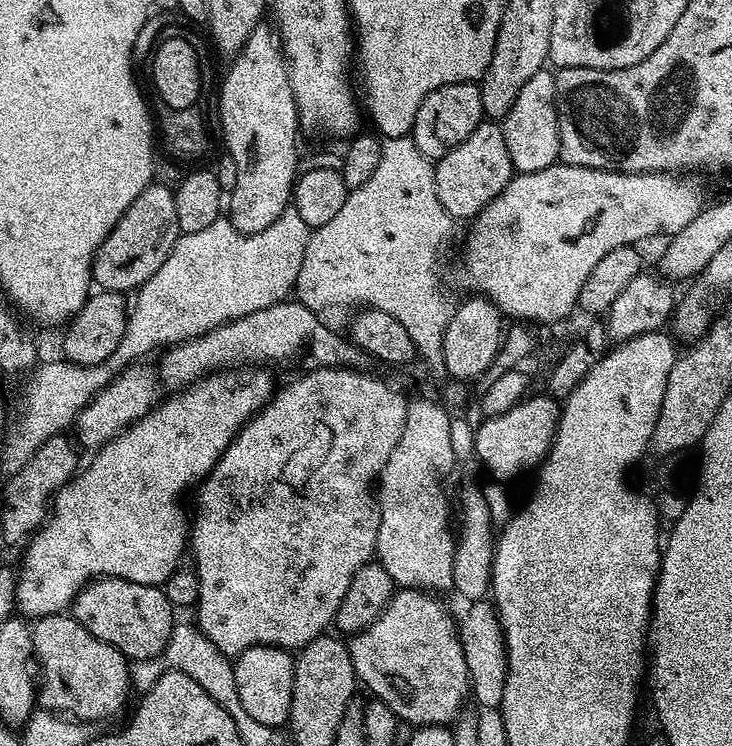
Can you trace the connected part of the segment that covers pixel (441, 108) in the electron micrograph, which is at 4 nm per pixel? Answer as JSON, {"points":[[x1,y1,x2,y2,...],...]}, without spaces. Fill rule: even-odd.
{"points":[[479,83,447,84,430,93,422,106,418,106,418,118,414,118,410,135,422,154,426,154,433,162,440,162,443,156,450,155,459,144,467,145,483,119,485,115]]}

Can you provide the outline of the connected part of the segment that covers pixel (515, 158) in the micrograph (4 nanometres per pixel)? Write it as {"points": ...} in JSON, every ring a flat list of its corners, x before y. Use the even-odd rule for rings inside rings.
{"points":[[541,70,522,86,510,114,502,121,506,150,510,150,510,162,517,173,546,170,560,160,560,123,556,109,556,77,551,71]]}

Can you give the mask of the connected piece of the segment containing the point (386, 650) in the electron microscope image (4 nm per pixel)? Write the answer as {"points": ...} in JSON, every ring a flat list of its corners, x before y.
{"points":[[401,587,393,591,392,601,368,628,355,633,347,641,348,653,356,671,356,679,372,691,377,700,386,702,397,721,404,720,411,726,426,724,451,725,461,719,464,703,470,700,470,687,462,642,457,632,457,617,448,613,448,608,439,600,439,595,418,588]]}

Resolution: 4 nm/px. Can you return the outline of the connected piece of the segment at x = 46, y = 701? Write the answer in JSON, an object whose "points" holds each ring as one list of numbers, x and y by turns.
{"points":[[68,614,39,617,31,625,32,641,36,647,36,659,42,673,42,683,38,688,38,700,45,709,74,721,91,722,90,720,112,720,128,704,128,695,133,695,130,661,114,646,94,638]]}

